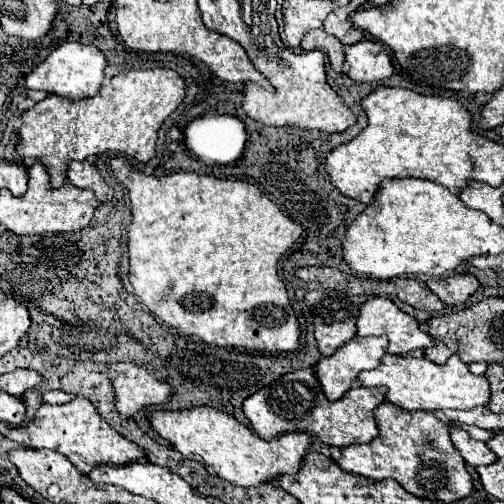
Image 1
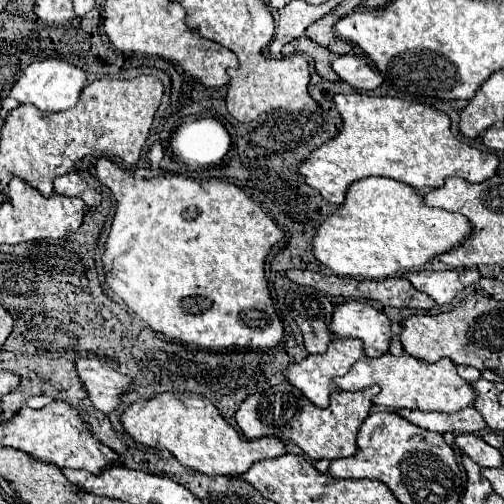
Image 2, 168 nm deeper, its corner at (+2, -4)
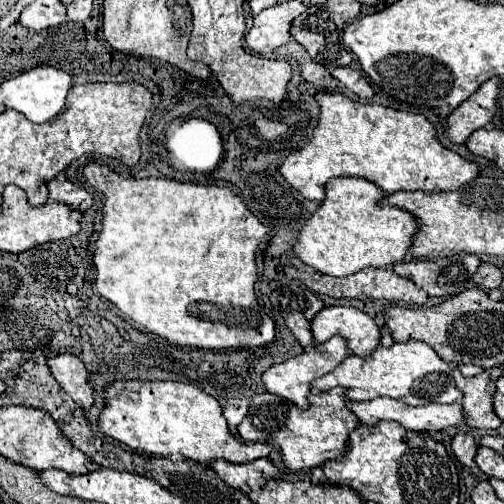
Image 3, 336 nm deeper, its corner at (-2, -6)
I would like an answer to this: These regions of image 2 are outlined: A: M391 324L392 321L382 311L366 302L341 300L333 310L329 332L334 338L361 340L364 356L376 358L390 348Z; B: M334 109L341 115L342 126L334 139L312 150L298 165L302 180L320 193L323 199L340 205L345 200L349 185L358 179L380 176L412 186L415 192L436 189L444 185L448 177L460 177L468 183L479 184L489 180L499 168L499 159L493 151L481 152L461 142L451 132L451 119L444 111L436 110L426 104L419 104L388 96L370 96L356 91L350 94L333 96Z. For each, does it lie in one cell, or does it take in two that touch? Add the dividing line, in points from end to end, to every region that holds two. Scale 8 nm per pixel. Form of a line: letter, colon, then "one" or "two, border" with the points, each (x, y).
A: one
B: one

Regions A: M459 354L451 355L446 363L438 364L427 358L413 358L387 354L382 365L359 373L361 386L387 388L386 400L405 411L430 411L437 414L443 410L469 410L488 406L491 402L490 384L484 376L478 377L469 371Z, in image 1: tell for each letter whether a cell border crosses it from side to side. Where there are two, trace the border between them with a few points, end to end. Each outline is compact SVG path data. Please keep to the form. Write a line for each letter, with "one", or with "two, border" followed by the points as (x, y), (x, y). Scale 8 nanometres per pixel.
A: one

